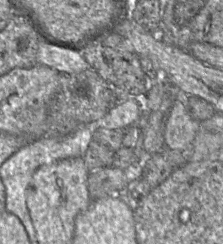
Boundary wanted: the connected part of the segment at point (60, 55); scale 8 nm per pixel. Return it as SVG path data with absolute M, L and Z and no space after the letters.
M39 40L37 63L53 68L61 74L78 73L90 68L81 52L79 49L50 45Z

